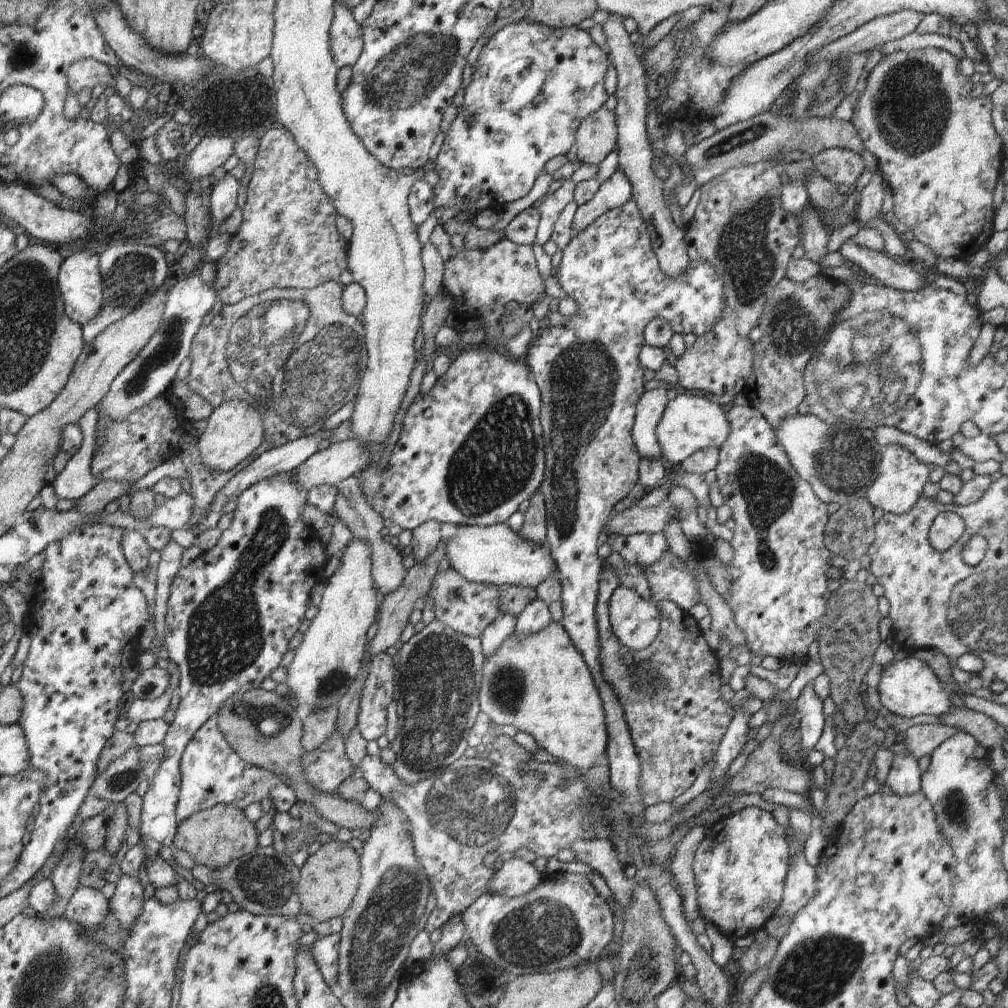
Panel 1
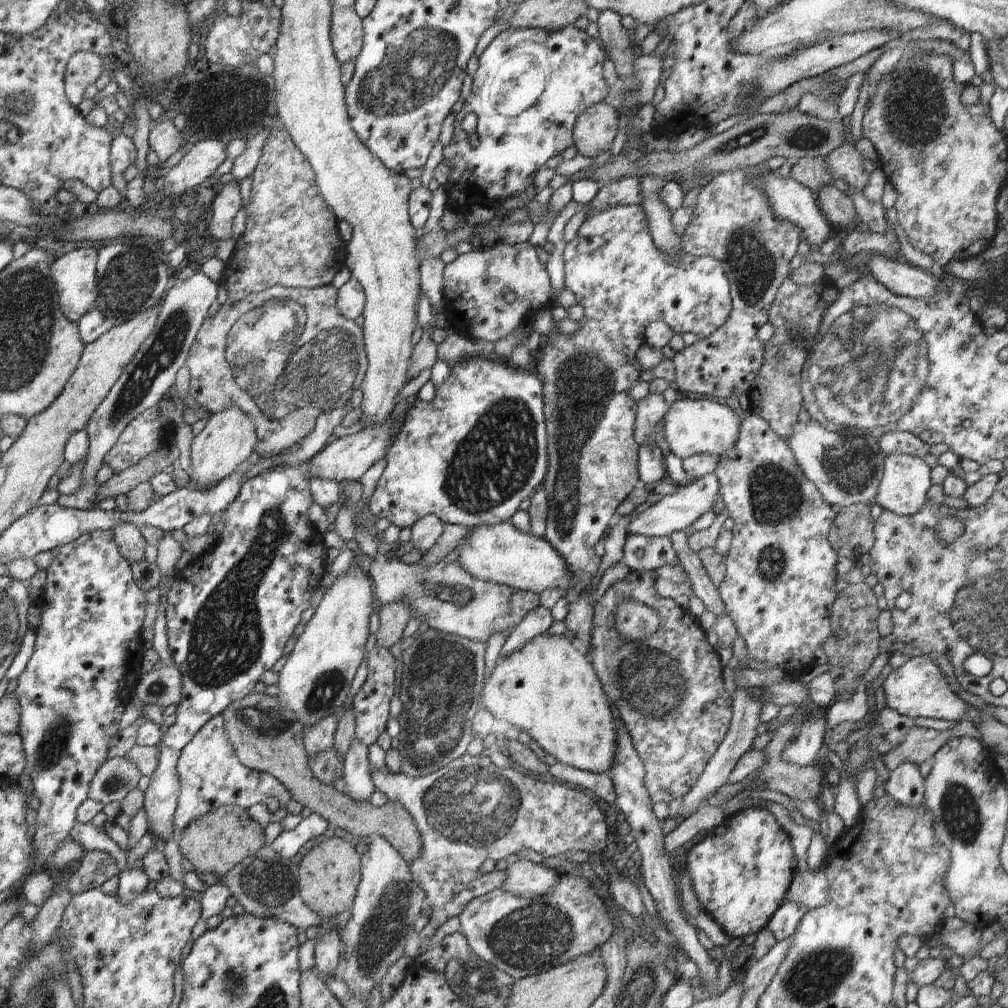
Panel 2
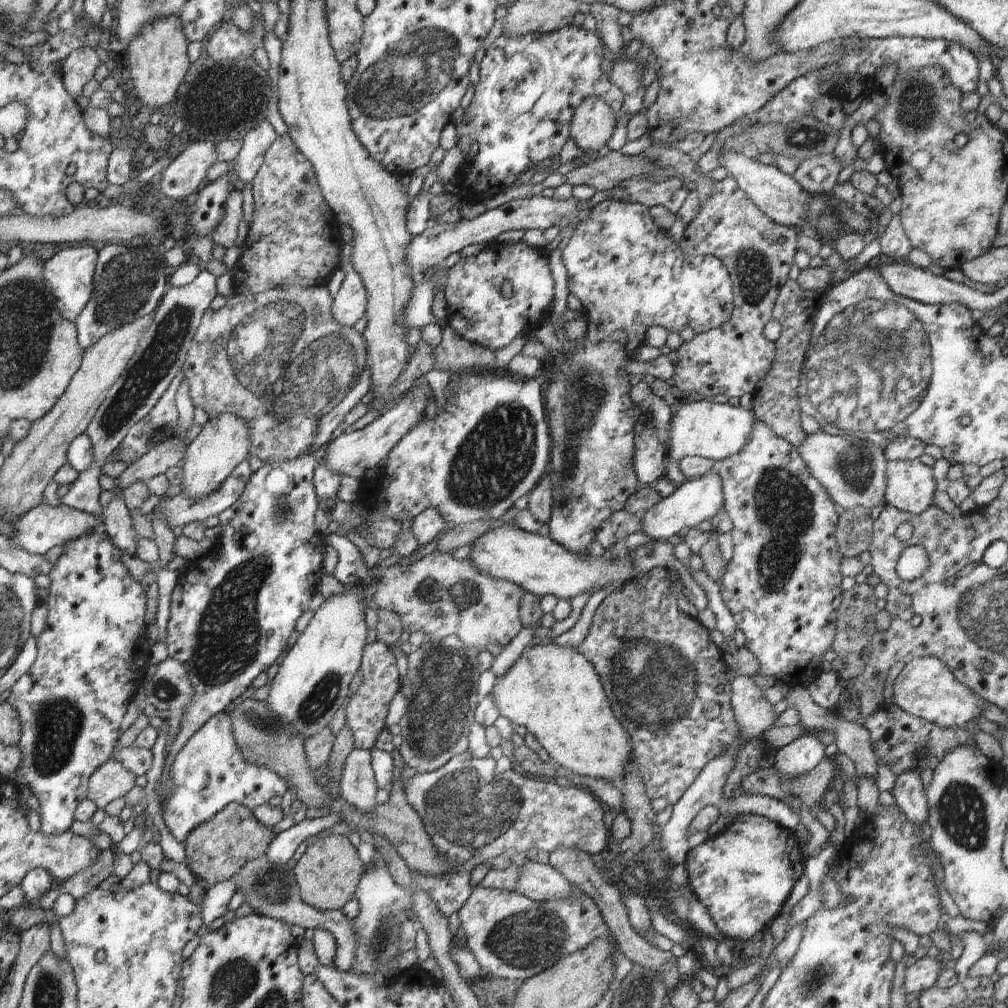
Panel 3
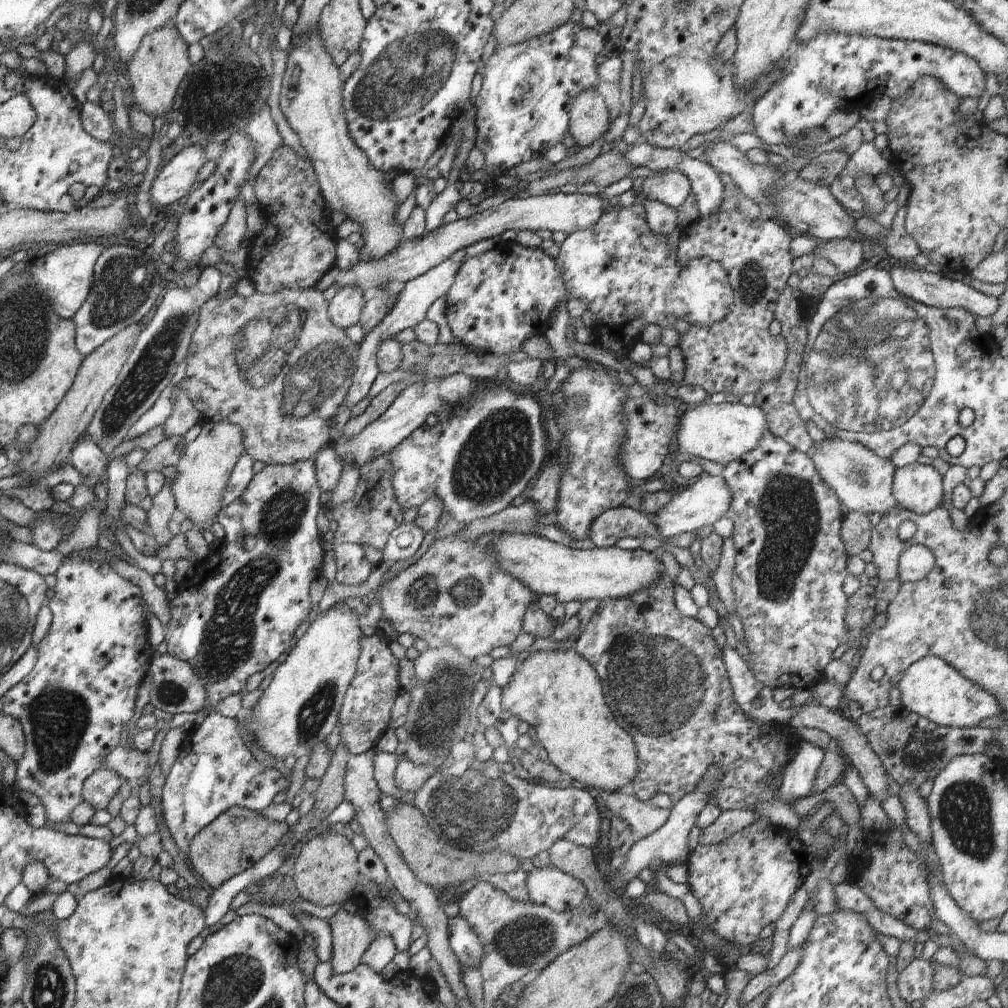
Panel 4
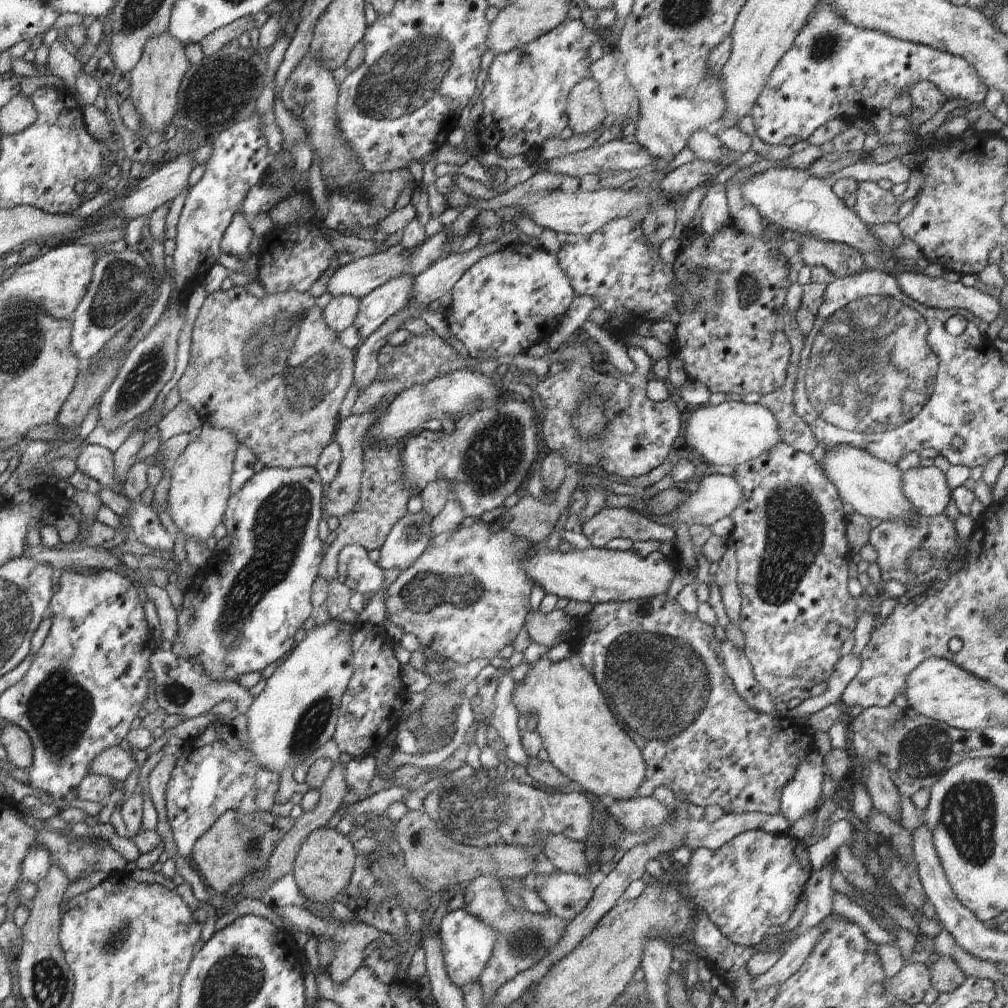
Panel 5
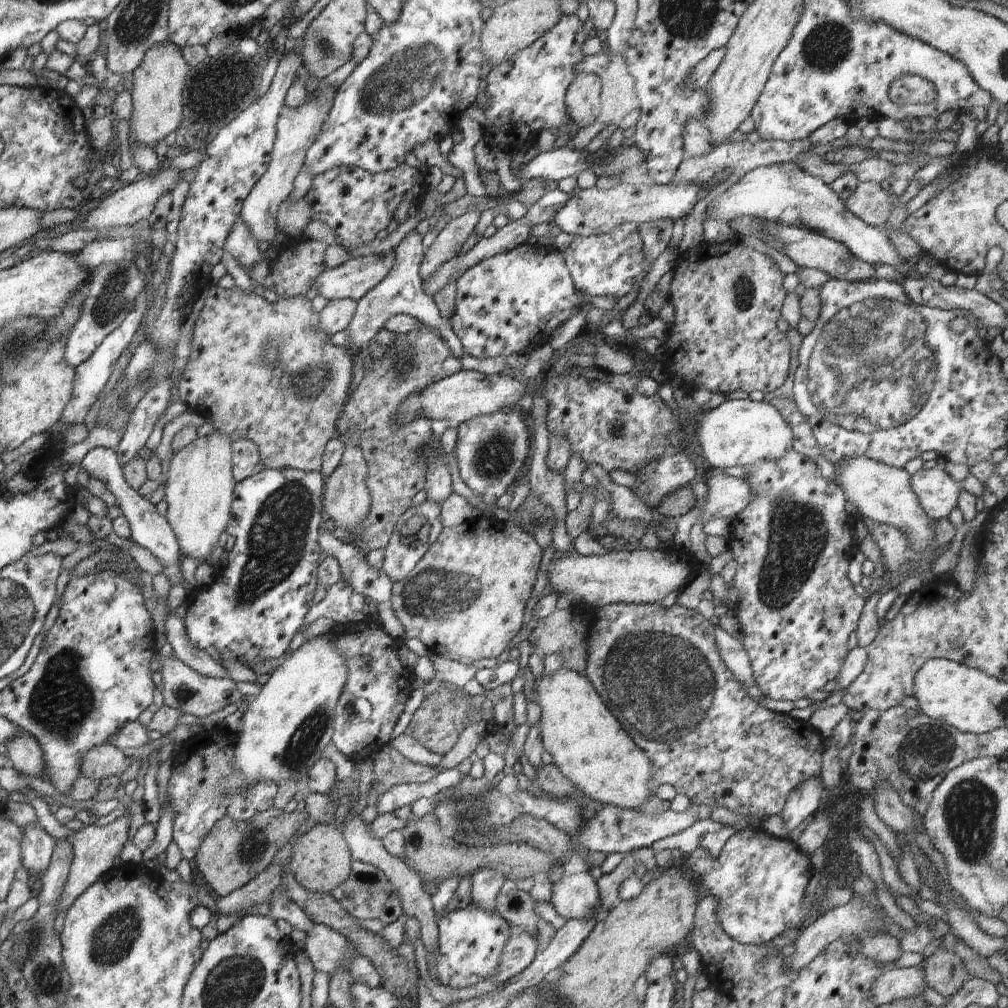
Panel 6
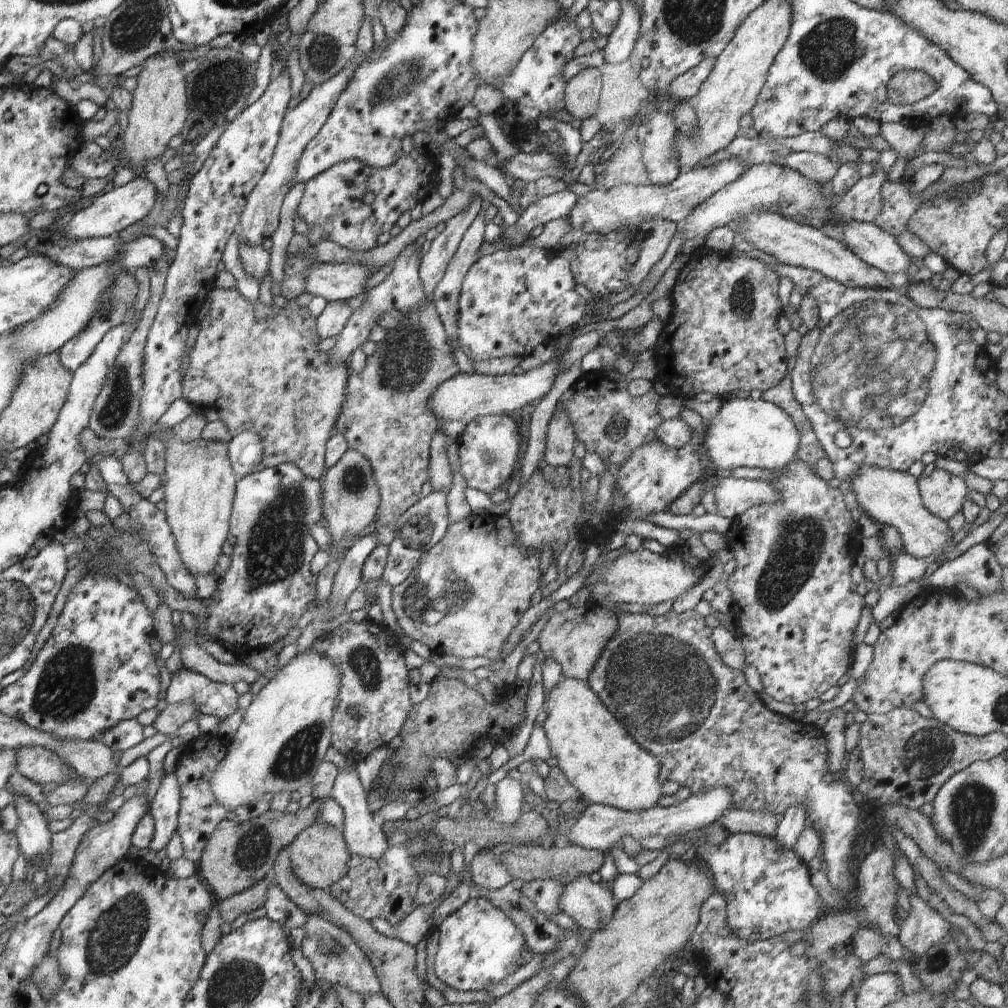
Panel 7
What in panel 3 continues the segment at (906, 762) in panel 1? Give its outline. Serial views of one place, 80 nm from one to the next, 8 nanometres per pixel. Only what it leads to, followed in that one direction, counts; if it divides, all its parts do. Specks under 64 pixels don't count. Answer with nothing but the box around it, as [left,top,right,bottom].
[890,769,929,824]

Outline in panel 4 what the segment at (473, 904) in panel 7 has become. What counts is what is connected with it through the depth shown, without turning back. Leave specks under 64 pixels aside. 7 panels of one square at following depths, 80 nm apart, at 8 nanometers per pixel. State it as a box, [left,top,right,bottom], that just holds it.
[448,915,484,972]

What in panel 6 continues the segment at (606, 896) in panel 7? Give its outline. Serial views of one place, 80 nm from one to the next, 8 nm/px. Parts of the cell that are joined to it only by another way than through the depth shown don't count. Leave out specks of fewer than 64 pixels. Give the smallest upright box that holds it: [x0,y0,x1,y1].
[550,872,599,920]

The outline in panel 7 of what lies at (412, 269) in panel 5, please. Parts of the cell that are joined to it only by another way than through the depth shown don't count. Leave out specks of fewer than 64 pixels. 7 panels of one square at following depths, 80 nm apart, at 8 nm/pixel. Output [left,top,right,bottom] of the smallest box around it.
[306,262,375,301]

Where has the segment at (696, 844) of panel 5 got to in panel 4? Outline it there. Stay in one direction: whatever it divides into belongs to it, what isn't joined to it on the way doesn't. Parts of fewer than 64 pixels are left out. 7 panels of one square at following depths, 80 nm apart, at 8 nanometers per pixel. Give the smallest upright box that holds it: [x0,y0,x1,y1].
[700,810,762,844]

